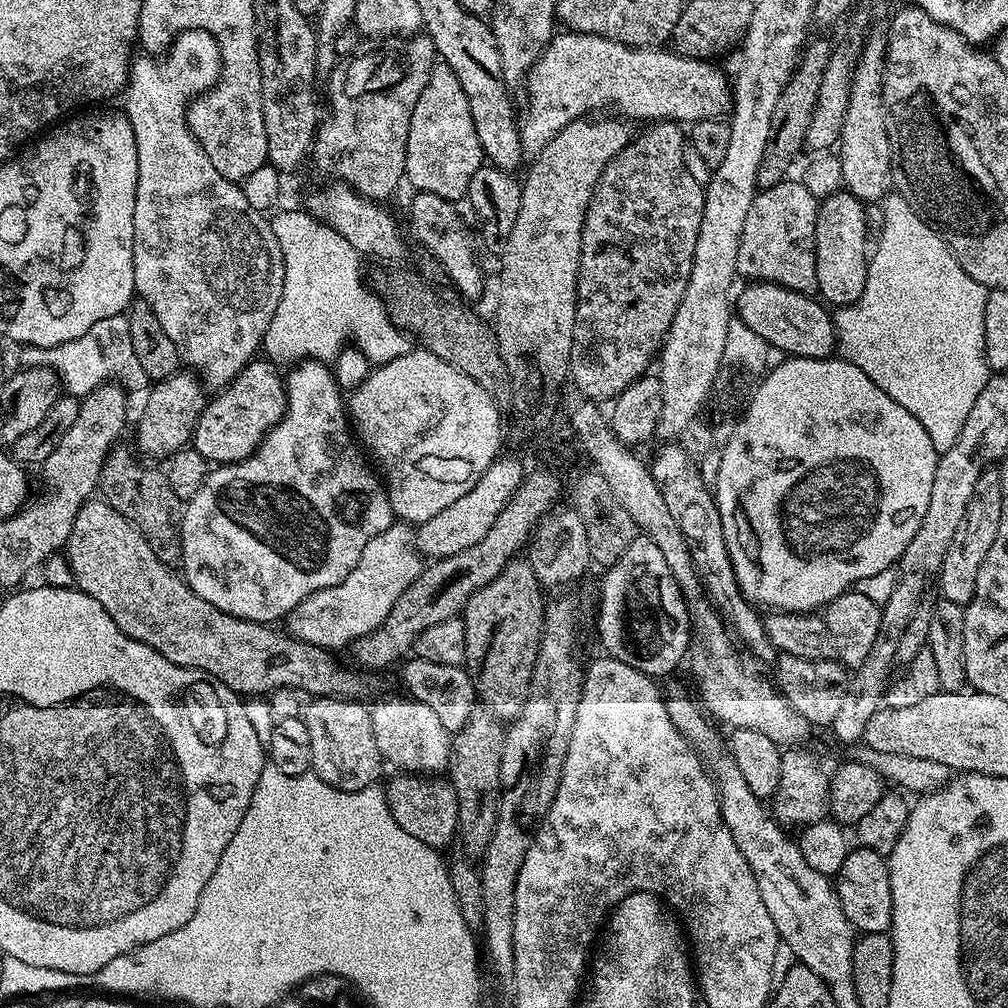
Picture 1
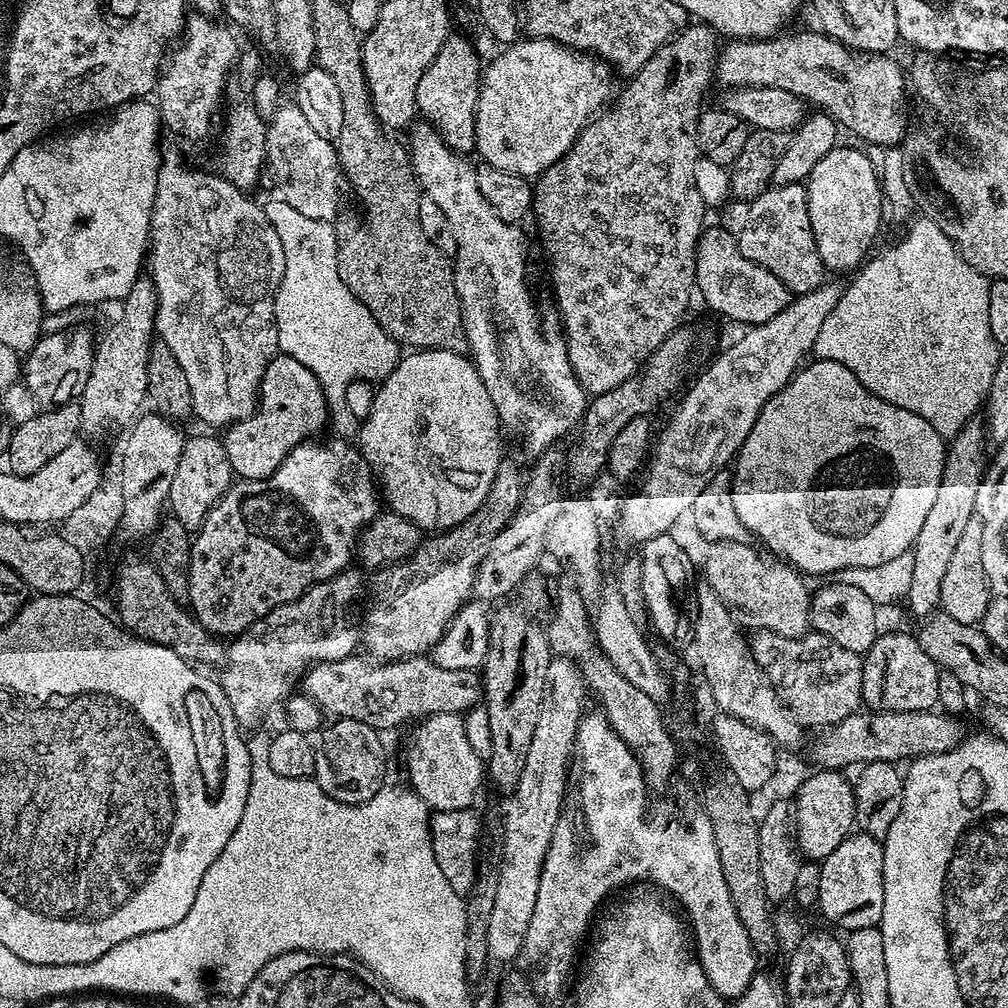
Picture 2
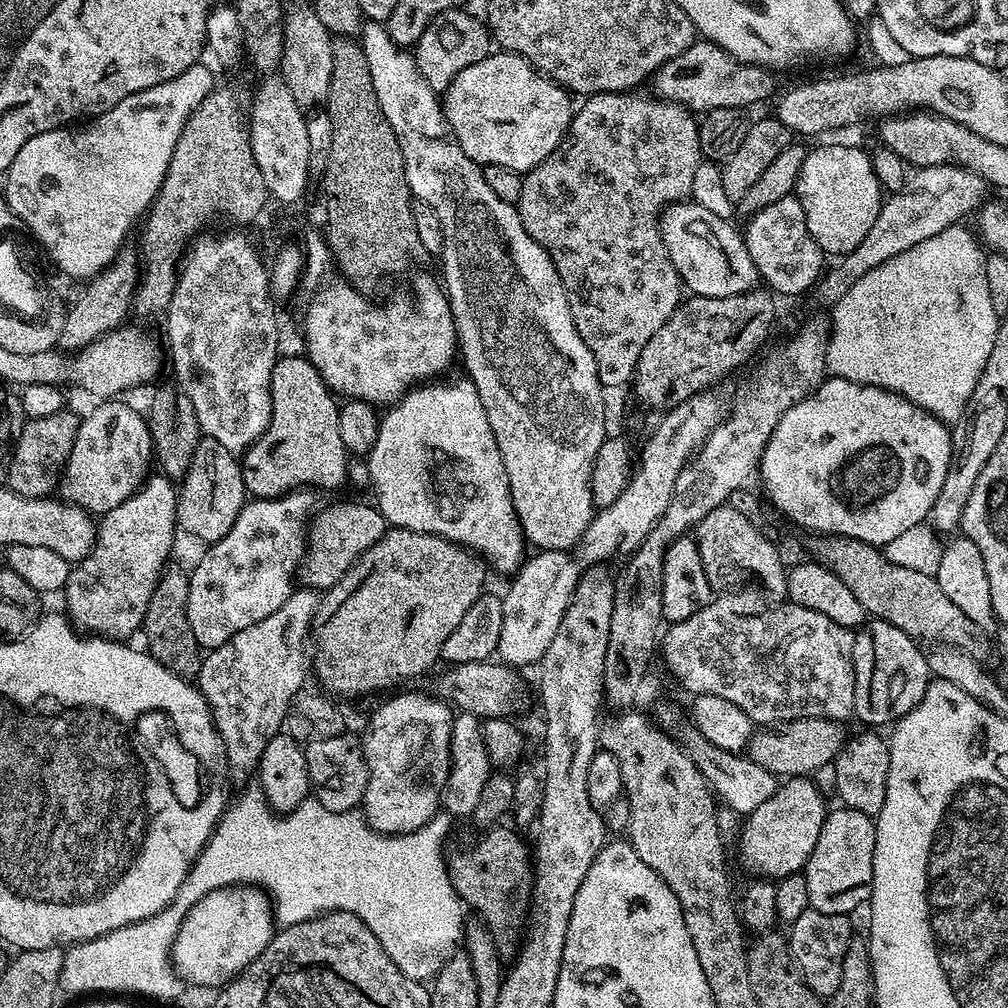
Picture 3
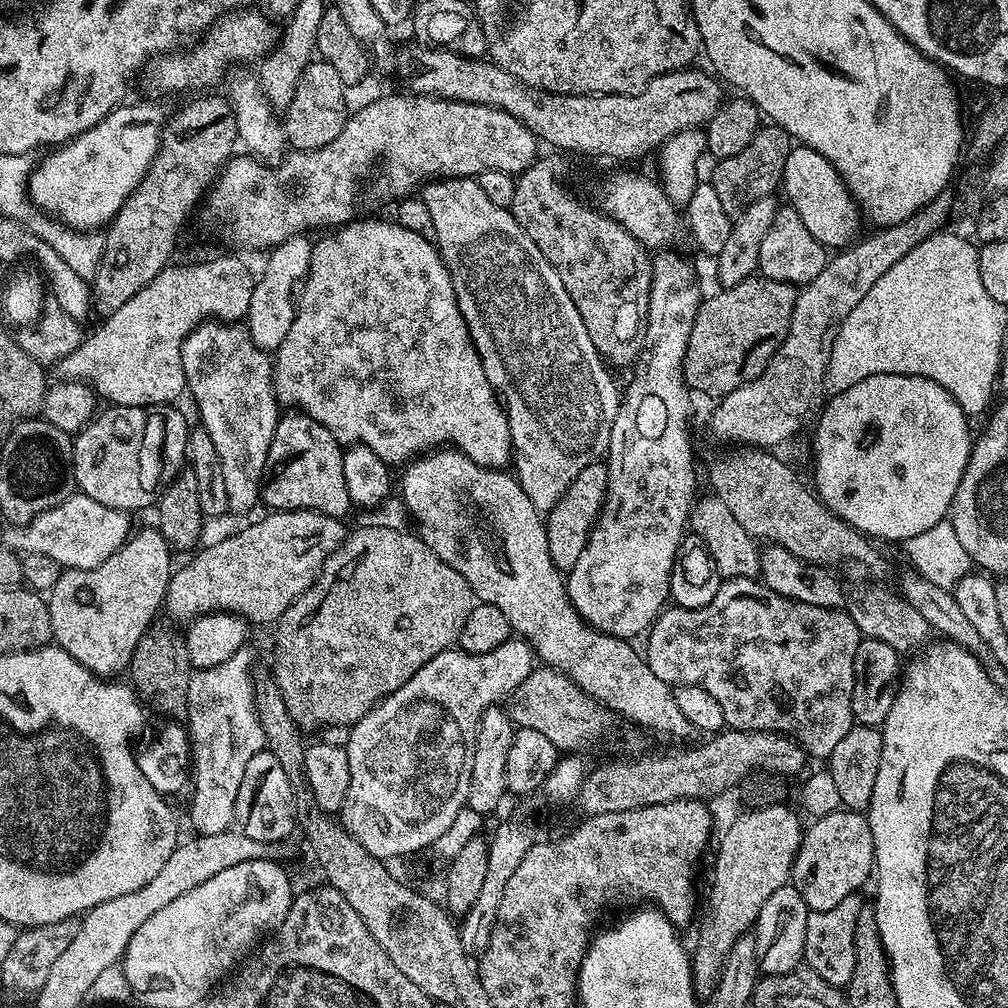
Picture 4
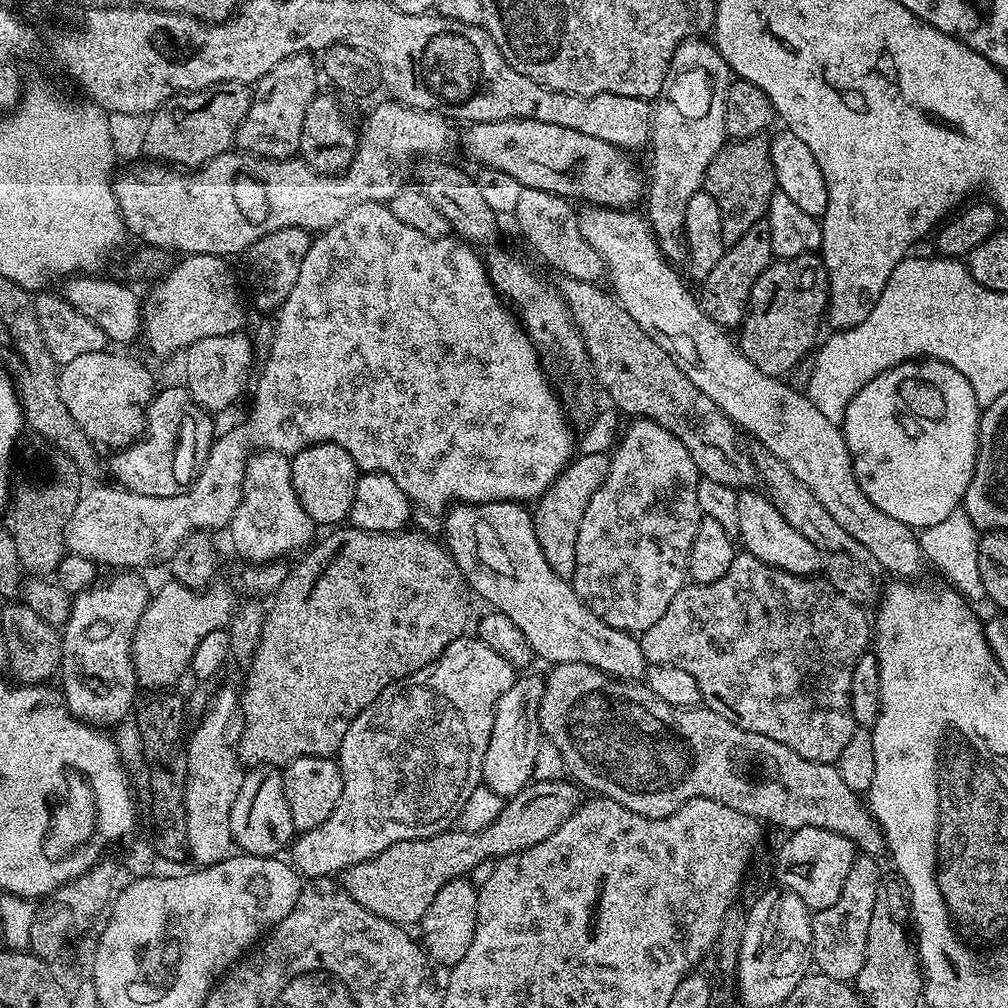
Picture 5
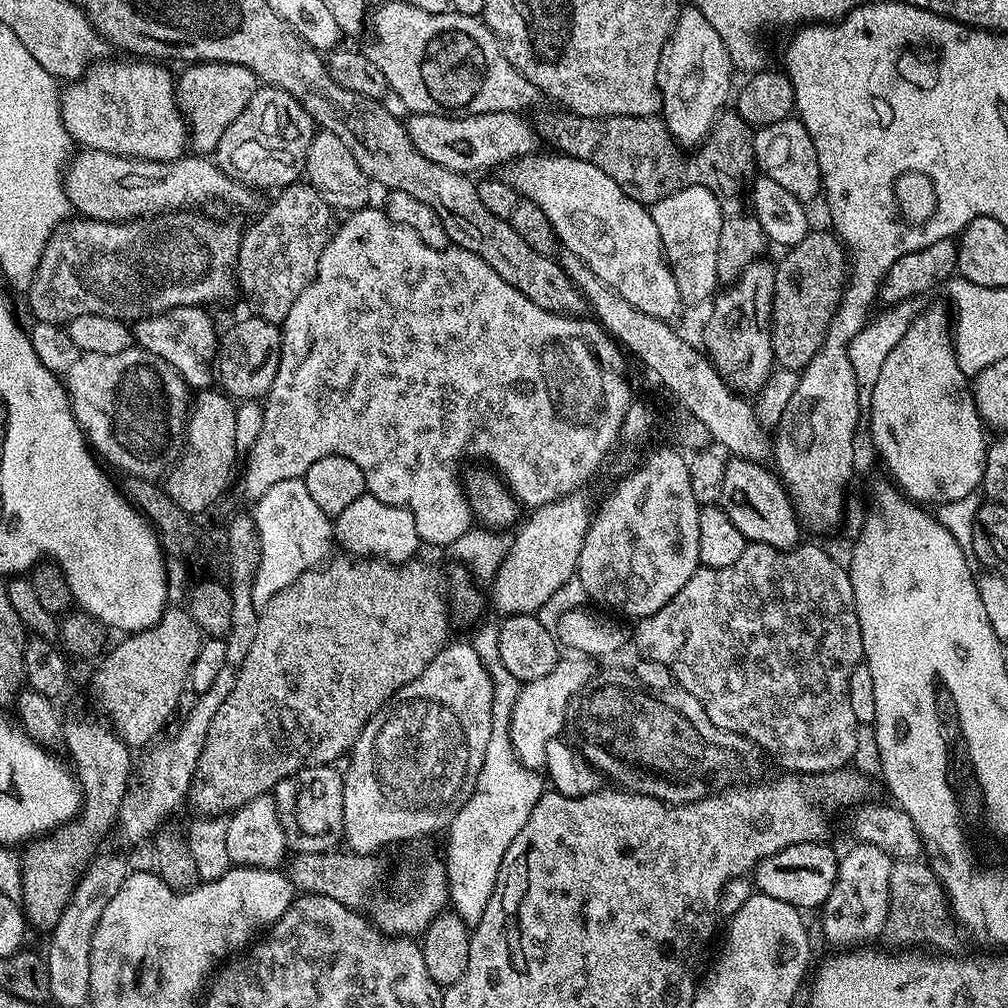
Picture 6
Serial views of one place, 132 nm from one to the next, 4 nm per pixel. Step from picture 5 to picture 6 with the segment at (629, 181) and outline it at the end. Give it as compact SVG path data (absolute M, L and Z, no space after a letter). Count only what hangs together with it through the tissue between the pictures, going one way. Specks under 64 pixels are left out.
M413 112L407 118L410 142L414 142L418 154L426 154L430 162L438 162L438 166L446 166L446 170L477 174L487 168L499 169L537 151L538 133L529 121L527 124L523 120L525 117L519 112L491 112L473 116L439 116Z

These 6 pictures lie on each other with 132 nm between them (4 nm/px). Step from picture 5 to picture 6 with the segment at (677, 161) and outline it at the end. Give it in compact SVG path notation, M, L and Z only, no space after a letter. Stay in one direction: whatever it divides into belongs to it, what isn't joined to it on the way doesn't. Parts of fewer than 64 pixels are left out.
M685 6L680 9L678 18L676 19L676 25L672 27L672 34L668 38L668 45L662 50L662 58L658 62L658 74L656 75L656 87L660 89L660 102L662 105L662 119L664 125L670 130L673 141L681 146L699 146L703 144L708 135L712 133L712 128L716 124L716 121L720 119L722 113L725 111L726 105L729 103L730 97L733 95L734 87L732 88L732 72L734 73L734 65L730 54L726 50L726 42L722 42L722 34L718 34L718 30L714 30L714 26L710 26L710 22L706 22L706 18L702 14L702 10L698 10L694 6Z

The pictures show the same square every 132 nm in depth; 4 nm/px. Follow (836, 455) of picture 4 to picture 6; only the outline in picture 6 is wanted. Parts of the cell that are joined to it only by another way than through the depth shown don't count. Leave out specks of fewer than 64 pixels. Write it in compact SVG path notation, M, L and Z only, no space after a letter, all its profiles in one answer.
M928 308L921 316L920 313L913 315L912 321L908 323L906 334L902 334L898 346L894 346L894 350L890 350L890 354L886 354L886 358L882 362L882 370L878 370L878 382L874 384L872 391L870 411L872 411L872 444L876 447L877 454L884 459L889 474L893 476L889 477L909 500L915 500L921 506L939 506L946 502L954 502L957 498L966 498L966 494L977 491L983 485L984 467L986 466L989 445L989 441L984 440L986 425L980 418L980 412L976 409L976 398L970 377L964 373L962 366L958 364L954 336L950 331L949 313L947 316L940 308Z

